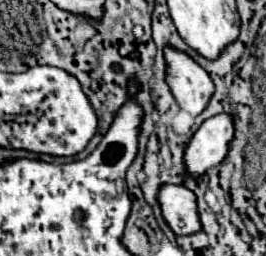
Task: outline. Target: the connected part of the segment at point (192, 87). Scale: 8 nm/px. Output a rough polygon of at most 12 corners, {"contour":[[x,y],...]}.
{"contour":[[165,46],[165,80],[191,116],[201,114],[215,90],[189,54]]}

